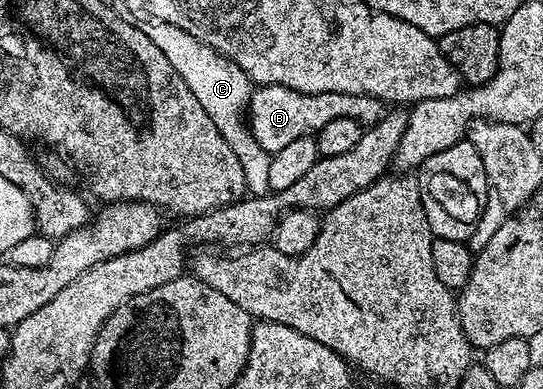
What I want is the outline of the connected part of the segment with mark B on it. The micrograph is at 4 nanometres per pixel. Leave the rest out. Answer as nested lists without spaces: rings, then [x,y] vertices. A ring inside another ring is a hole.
[[[260,85],[254,90],[249,106],[249,128],[257,143],[265,152],[269,154],[281,151],[281,147],[286,147],[288,143],[293,143],[293,139],[318,134],[329,119],[353,119],[364,127],[376,125],[385,116],[385,105],[378,97],[366,97],[360,93],[302,93],[293,91],[289,87],[280,85]]]

